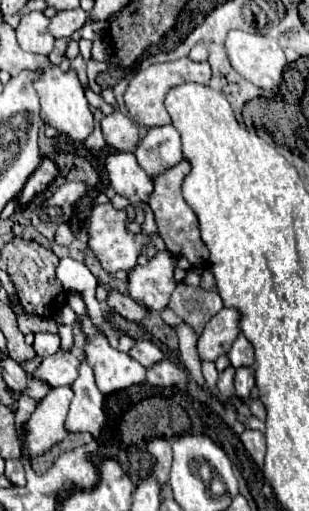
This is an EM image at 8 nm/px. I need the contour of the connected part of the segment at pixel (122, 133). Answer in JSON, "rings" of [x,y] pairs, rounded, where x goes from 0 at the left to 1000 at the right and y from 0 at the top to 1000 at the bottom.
{"rings":[[[369,217],[330,233],[330,260],[343,280],[382,295],[434,295],[453,276],[447,245],[388,217]]]}

